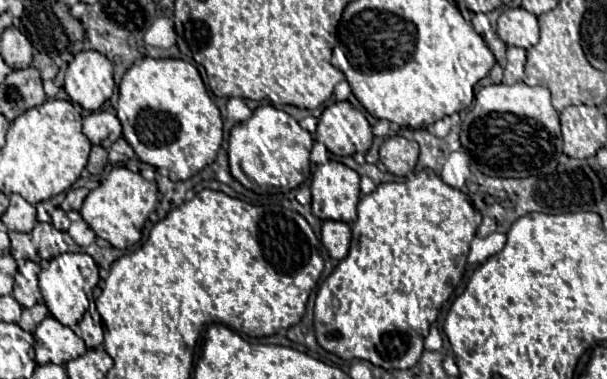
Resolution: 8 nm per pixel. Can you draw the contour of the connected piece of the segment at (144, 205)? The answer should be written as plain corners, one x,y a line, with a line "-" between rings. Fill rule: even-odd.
117,166
109,172
105,182
99,184
99,188
89,192
81,208
81,216
97,234
97,238
109,242
113,248
125,250
127,246
133,246
141,240
141,230
145,226
145,220
157,208
157,204
159,198
155,182
147,182
141,174

